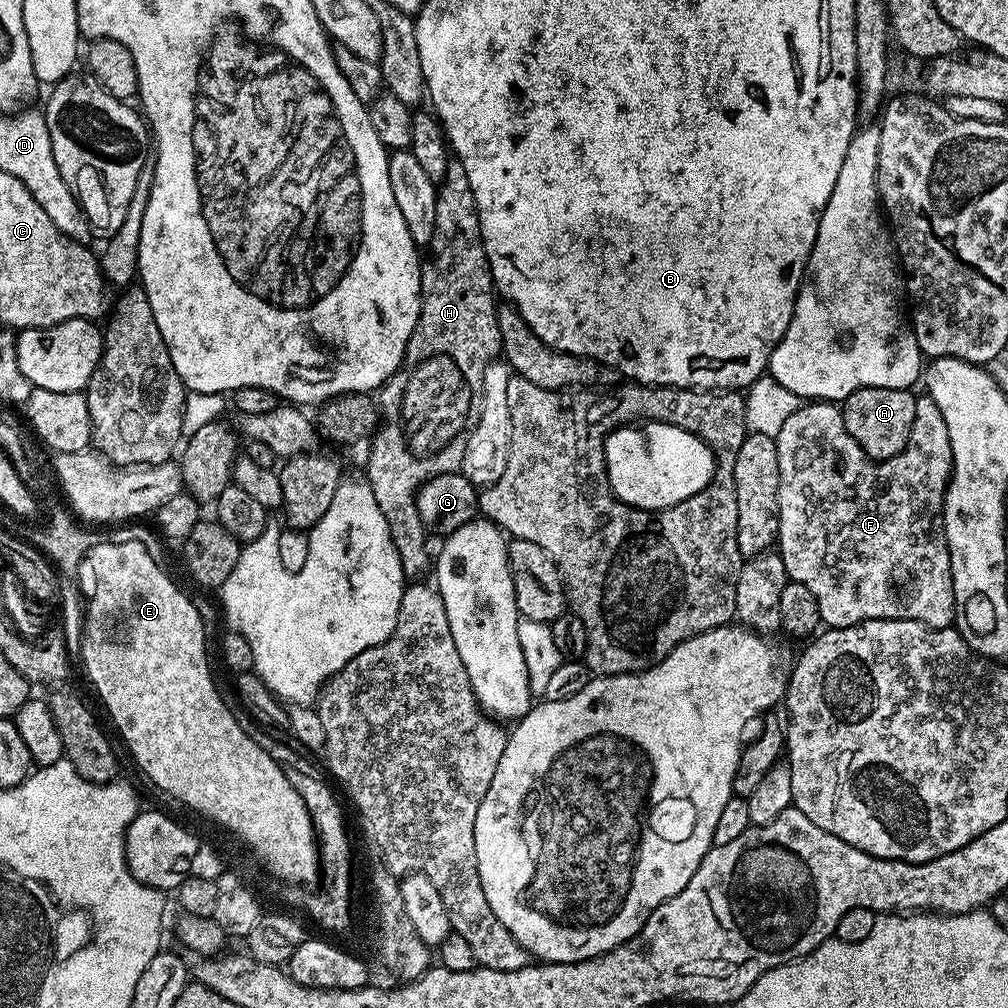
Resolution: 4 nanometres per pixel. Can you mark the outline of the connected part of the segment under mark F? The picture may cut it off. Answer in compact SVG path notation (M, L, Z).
M926 394L916 396L916 417L914 418L914 426L910 430L908 445L898 454L894 454L894 458L890 458L889 460L875 461L871 460L871 458L865 454L862 450L862 446L858 446L858 442L854 442L854 438L850 438L850 434L846 430L843 411L832 402L801 403L800 407L794 410L794 414L790 414L790 418L786 418L786 422L782 422L782 430L778 430L778 434L776 435L776 445L778 446L778 478L780 479L780 485L778 486L778 514L780 515L778 551L782 559L784 559L789 581L794 584L804 584L806 590L810 590L810 594L814 594L814 598L818 602L821 621L823 621L828 628L849 628L850 626L861 624L867 620L916 620L919 624L924 624L927 628L949 627L956 619L956 609L958 607L956 595L954 594L954 586L952 585L948 543L944 537L944 495L948 489L948 479L952 477L952 450L950 448L950 430L946 430L946 418L942 418L942 410L938 410L936 403Z

